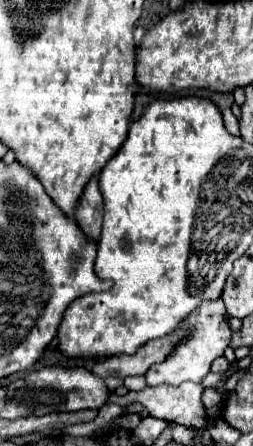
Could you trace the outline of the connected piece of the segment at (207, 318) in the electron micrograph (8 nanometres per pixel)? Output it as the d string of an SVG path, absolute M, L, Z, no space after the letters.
M216 299L216 301L208 301L204 303L196 313L192 313L184 323L180 323L180 329L192 329L192 339L180 343L160 365L152 365L146 373L146 383L148 387L160 385L160 383L168 383L168 385L180 385L184 381L194 381L200 383L202 377L210 371L210 363L220 357L224 353L224 349L228 347L230 339L232 339L232 329L228 327L226 319L224 319L224 301Z

